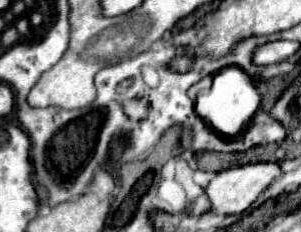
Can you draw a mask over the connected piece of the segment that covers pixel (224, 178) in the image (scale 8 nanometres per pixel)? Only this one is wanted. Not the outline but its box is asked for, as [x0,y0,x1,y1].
[205,163,279,215]

